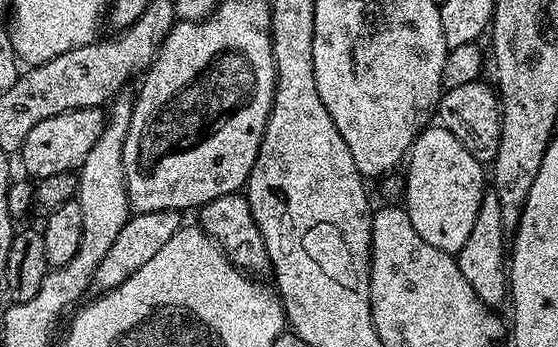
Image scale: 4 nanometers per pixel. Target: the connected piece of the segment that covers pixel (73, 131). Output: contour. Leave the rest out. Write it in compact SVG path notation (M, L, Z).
M77 108L36 122L36 126L28 130L28 138L24 138L20 149L22 168L27 172L23 173L30 178L41 178L81 168L84 158L88 158L88 150L92 150L96 138L100 138L106 118L107 113L102 108Z

